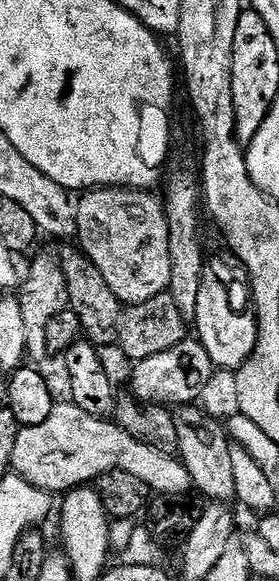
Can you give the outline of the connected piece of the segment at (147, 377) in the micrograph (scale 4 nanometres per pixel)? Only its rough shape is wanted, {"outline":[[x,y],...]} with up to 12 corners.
{"outline":[[196,339],[132,368],[132,396],[194,404],[215,370]]}

